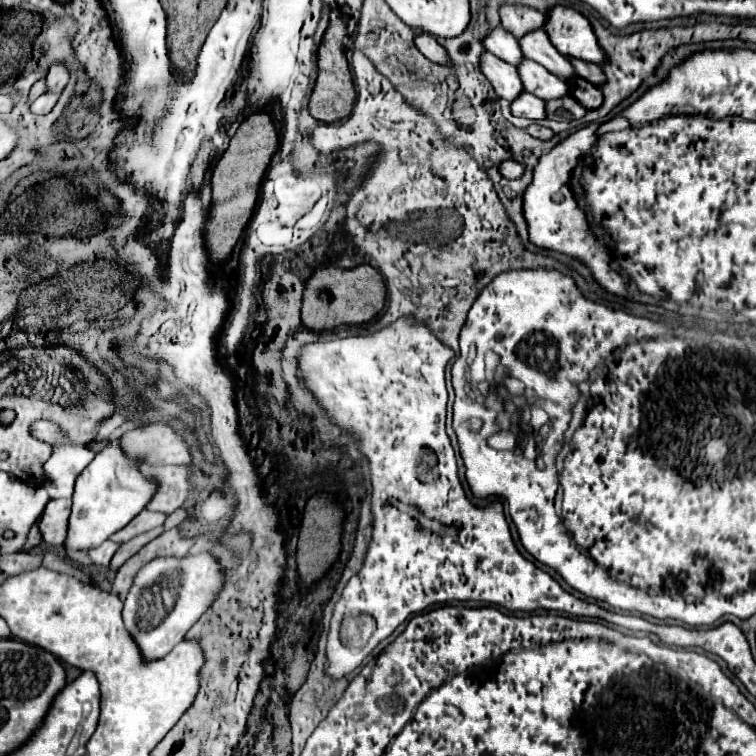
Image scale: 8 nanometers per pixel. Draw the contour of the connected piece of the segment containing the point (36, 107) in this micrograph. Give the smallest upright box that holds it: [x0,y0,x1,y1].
[32,93,60,115]

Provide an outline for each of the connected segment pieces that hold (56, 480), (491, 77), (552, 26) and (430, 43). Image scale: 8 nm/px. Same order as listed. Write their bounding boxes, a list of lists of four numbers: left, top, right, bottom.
[[30,419,96,499],[482,53,524,103],[546,7,608,65],[416,35,450,65]]

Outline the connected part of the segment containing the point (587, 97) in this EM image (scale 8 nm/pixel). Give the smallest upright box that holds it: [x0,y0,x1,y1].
[568,77,604,109]

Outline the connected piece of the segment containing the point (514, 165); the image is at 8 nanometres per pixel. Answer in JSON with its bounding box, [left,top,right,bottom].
[500,159,524,179]

